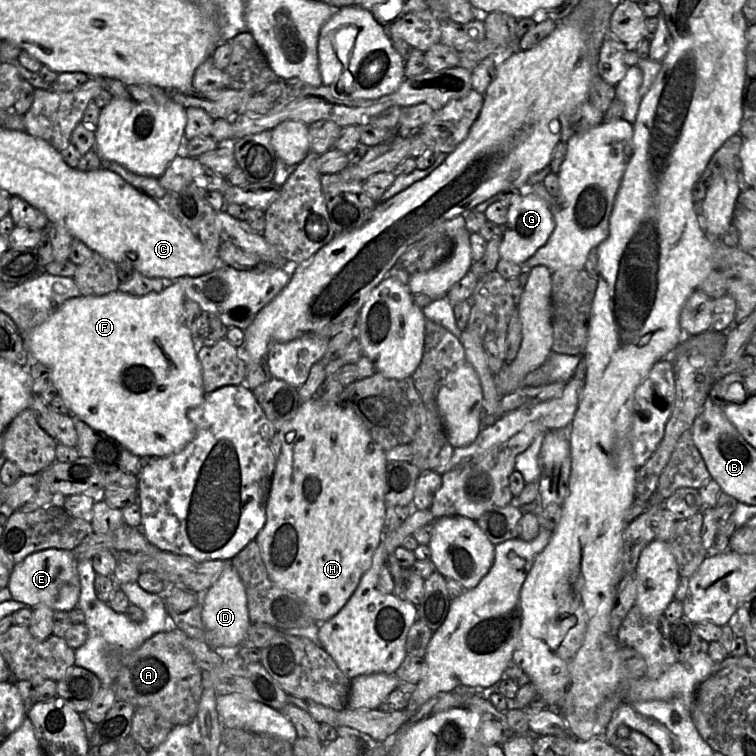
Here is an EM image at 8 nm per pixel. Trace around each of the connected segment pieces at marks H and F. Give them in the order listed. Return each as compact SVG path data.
M317 397L301 403L294 418L278 431L278 439L280 450L272 476L266 522L258 533L256 541L269 578L279 587L297 595L306 605L315 623L321 624L335 616L351 598L361 577L371 566L374 552L382 540L386 516L386 451L374 441L362 420L351 408L340 403L326 403Z
M166 281L160 293L149 293L145 296L133 296L116 290L102 296L73 297L63 302L43 322L32 328L26 335L26 348L29 358L44 364L50 370L50 381L56 386L59 396L72 413L72 416L114 438L133 454L140 457L164 457L178 453L194 438L195 427L188 418L188 411L199 406L205 391L202 378L202 366L198 359L198 347L189 328L185 325L185 292L181 285Z

